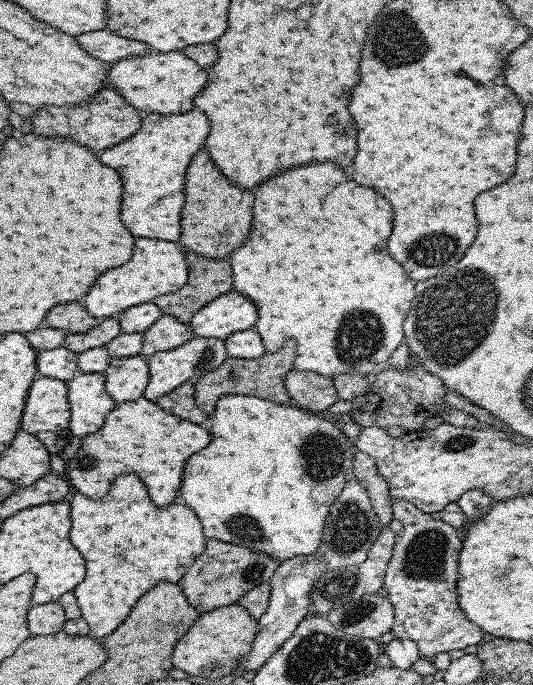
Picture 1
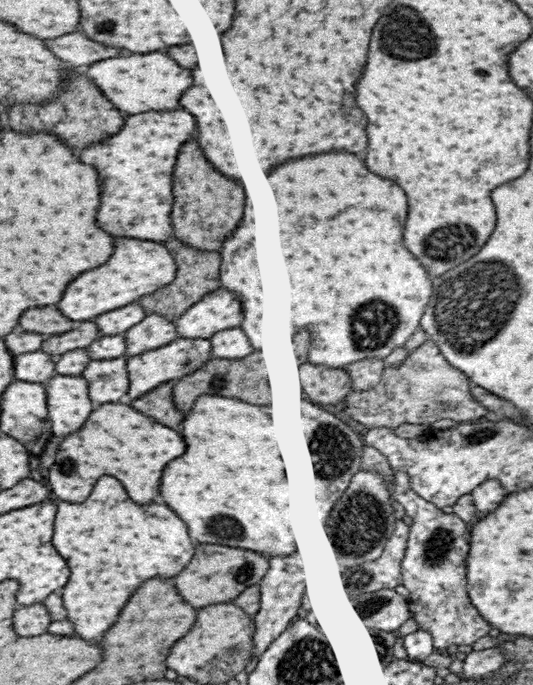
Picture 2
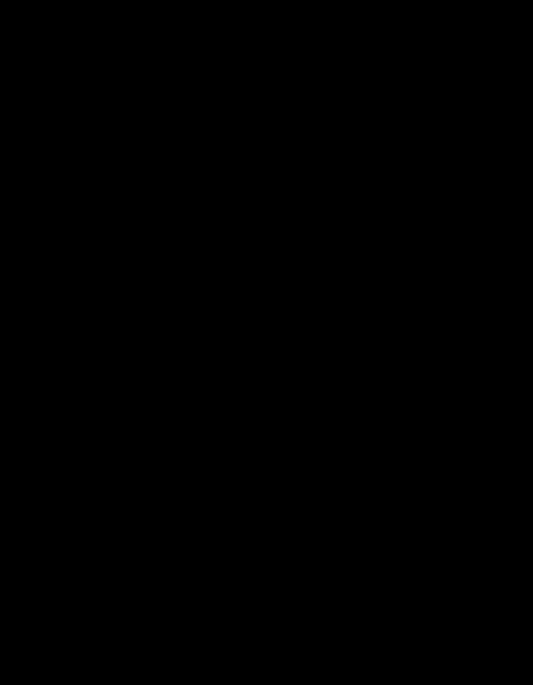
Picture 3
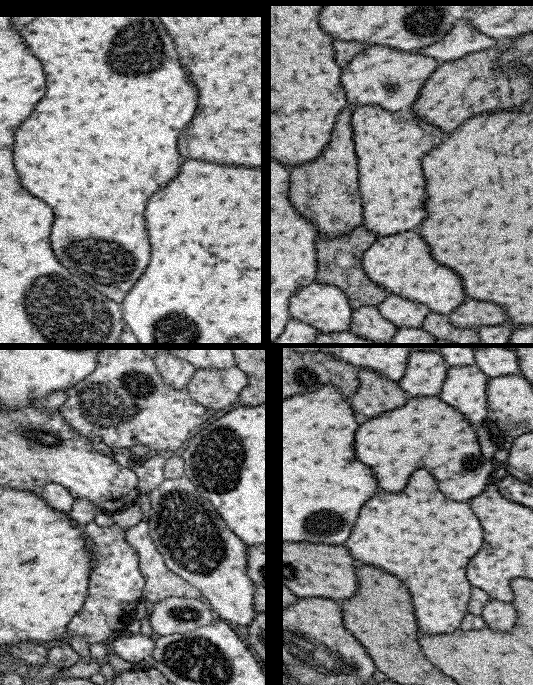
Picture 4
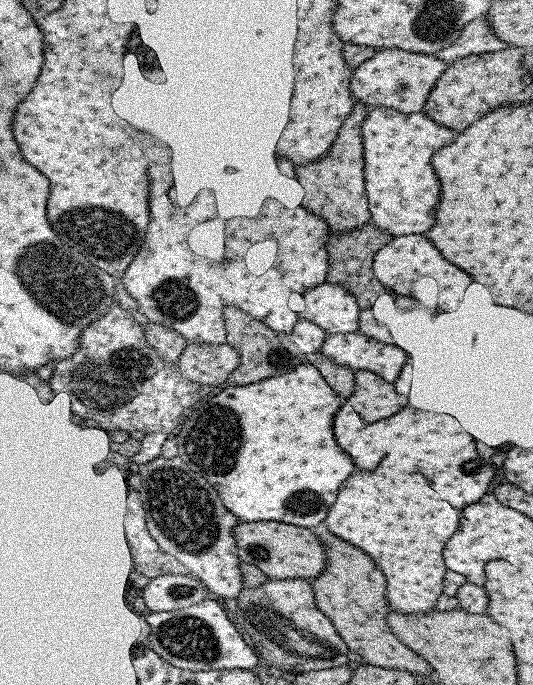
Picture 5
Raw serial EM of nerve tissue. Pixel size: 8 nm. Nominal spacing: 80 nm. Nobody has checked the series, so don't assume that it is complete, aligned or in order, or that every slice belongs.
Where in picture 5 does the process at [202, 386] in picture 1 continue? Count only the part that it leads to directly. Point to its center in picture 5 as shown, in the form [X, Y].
[262, 352]

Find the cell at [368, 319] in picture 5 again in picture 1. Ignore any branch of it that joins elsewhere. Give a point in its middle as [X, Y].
[166, 333]

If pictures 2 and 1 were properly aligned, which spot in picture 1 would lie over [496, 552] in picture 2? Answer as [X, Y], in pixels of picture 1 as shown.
[482, 556]

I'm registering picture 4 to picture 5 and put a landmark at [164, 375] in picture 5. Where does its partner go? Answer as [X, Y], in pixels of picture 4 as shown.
[172, 394]

